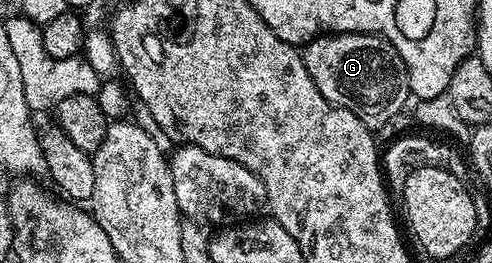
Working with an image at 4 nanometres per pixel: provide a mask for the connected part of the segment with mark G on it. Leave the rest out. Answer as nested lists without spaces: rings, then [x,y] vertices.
[[[326,33],[305,44],[301,57],[312,81],[316,81],[316,89],[324,93],[326,100],[346,107],[368,125],[392,118],[398,106],[408,99],[400,53],[379,34]]]

